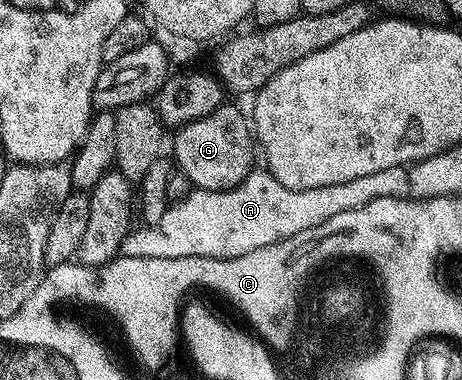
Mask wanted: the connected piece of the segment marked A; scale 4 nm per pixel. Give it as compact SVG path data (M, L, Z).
M405 166L384 168L381 172L372 172L370 176L361 176L357 180L348 180L345 184L325 184L325 188L304 190L285 188L285 184L278 182L266 169L255 168L240 186L228 190L192 189L189 196L168 205L165 216L161 216L157 224L144 225L143 230L132 228L125 240L121 240L119 254L125 258L236 258L245 256L245 252L257 252L257 248L277 244L289 236L297 236L297 232L309 232L309 228L325 224L325 220L338 216L340 212L349 212L352 208L365 208L365 204L373 204L373 200L409 197L409 172Z

